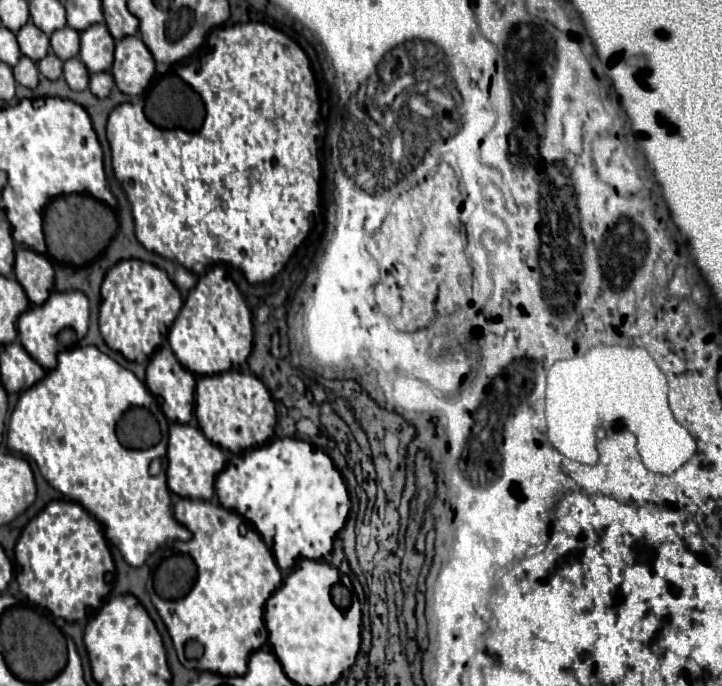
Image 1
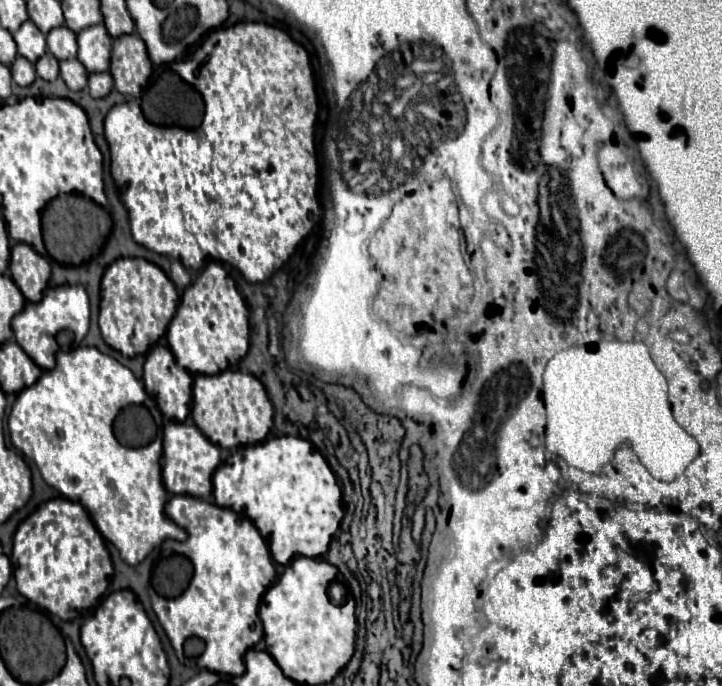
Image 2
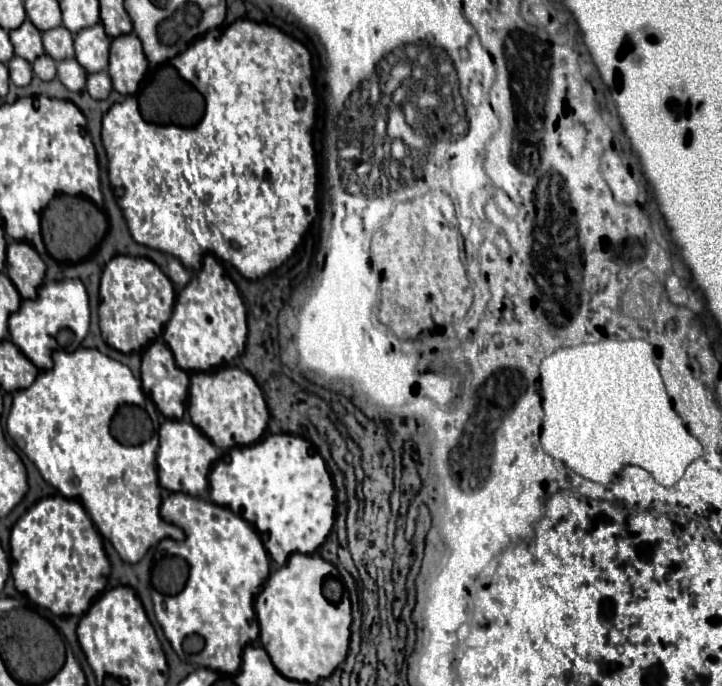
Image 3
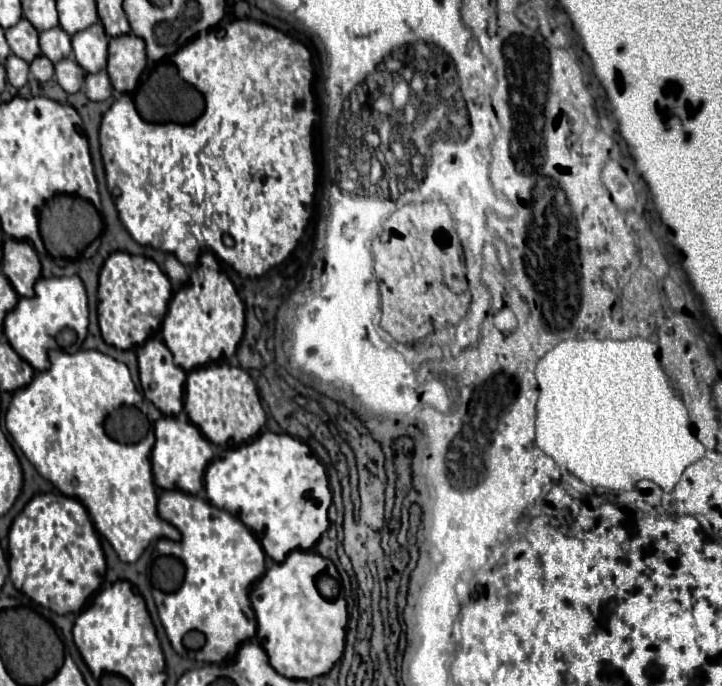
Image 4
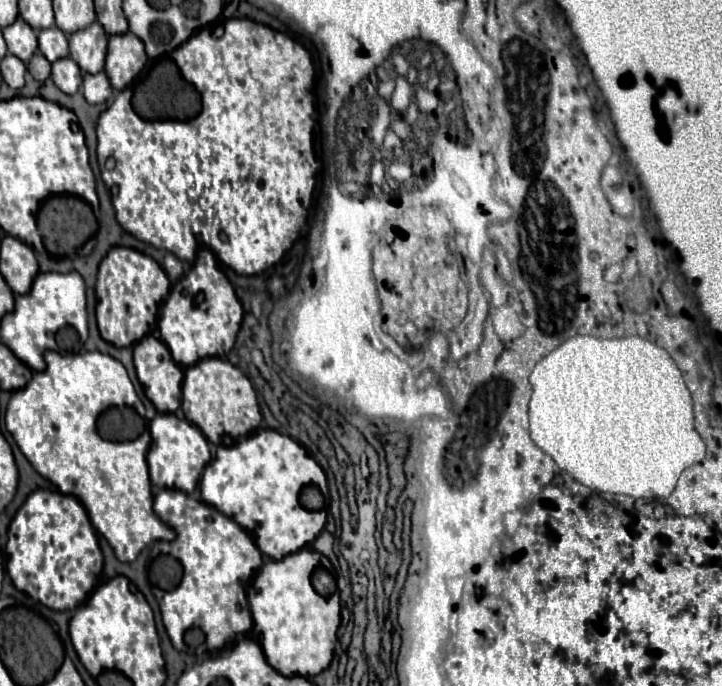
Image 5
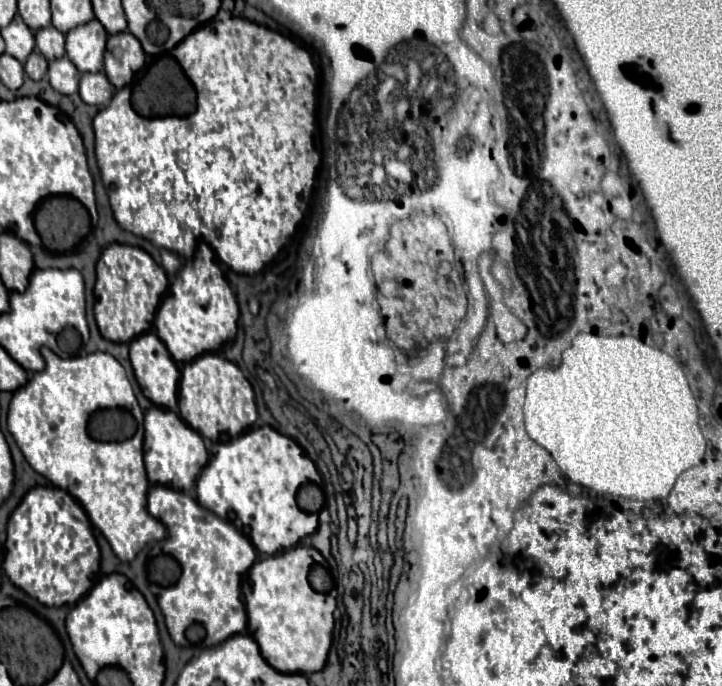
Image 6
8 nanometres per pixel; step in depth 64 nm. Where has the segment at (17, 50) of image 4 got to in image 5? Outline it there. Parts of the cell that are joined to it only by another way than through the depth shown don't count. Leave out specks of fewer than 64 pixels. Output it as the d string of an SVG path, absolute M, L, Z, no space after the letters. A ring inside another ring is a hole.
M18 16L14 24L6 26L2 30L4 40L8 44L8 52L18 56L22 62L28 62L30 56L38 50L38 38L36 32Z

